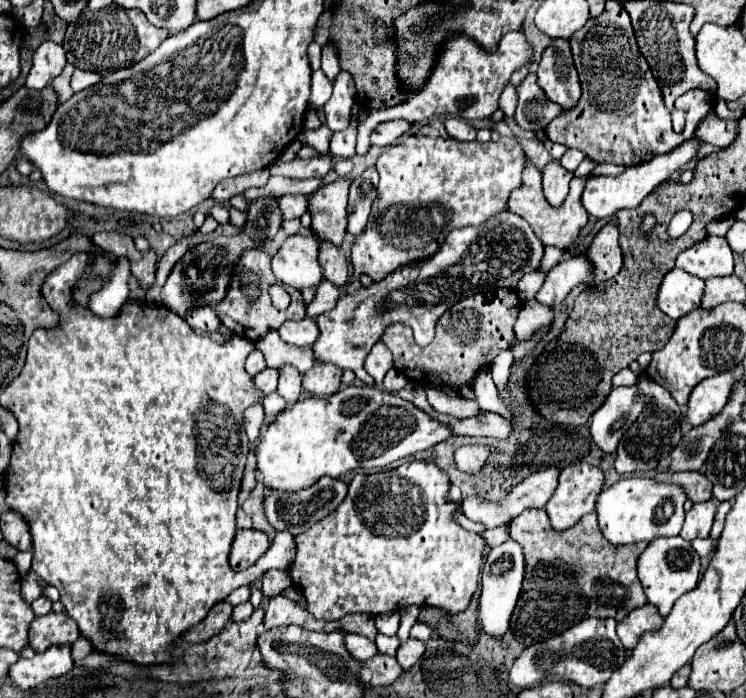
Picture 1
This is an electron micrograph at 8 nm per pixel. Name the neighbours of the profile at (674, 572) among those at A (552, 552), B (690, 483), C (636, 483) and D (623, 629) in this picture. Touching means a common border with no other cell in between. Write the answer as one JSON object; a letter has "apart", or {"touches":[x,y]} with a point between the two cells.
{"A":{"touches":[637,573]},"B":"apart","C":{"touches":[662,537]},"D":{"touches":[656,608]}}

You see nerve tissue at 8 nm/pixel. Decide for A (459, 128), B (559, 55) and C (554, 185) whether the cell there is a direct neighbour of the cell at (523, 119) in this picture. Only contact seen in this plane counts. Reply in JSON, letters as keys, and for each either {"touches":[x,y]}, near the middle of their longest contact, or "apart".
{"A":"apart","B":{"touches":[542,90]},"C":"apart"}

